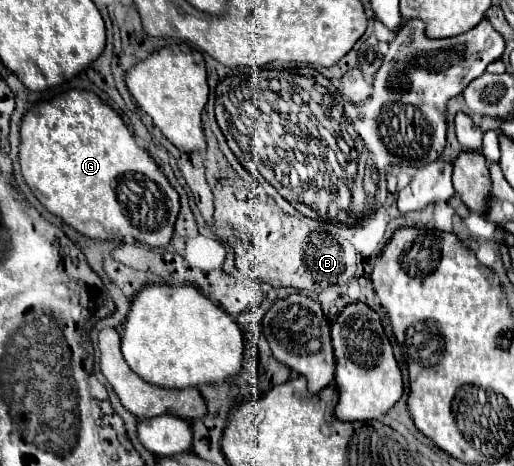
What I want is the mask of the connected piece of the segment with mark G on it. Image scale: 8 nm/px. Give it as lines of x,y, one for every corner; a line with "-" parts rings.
73,89
49,101
34,104
22,116
22,122
20,122
20,140
22,140
20,142
20,166
22,166
24,182
34,192
34,196
42,202
42,206
48,212
52,212
54,216
62,218
62,222
66,222
68,226
72,226
80,234
84,234
88,238
94,238
94,240
108,240
110,242
110,240
122,240
124,236
132,236
134,240
144,242
144,244
154,246
154,248
164,248
170,242
170,238
174,234
174,222
176,222
176,216
178,216
178,210
180,210
178,192
170,186
170,182
166,180
166,176
162,174
162,170
156,166
156,162
150,158
150,154
136,144
134,136
130,134
130,130
126,128
126,124
122,122
122,118
108,104
104,104
94,92

